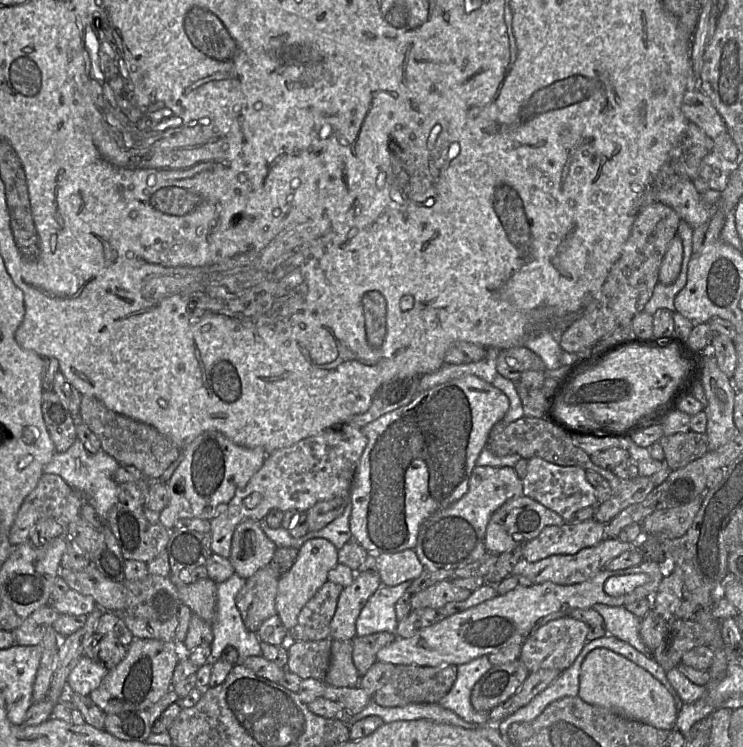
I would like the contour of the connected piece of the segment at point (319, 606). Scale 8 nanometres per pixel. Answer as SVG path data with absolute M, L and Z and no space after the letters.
M326 581L301 609L297 623L289 631L289 642L329 638L330 623L343 588L339 584Z

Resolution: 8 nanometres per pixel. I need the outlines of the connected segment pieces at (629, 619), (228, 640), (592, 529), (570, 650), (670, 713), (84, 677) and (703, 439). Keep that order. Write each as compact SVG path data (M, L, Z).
M598 603L592 609L603 617L603 627L607 634L627 642L643 654L652 655L640 637L641 618L629 612L624 606Z
M234 573L226 581L217 584L217 602L214 621L211 623L213 641L207 659L213 665L227 646L233 646L240 660L249 656L261 656L260 643L255 632L249 631L236 606L235 598L246 580Z
M591 518L560 526L546 526L534 539L523 545L523 559L536 562L552 555L573 555L606 538L606 525Z
M564 616L547 622L535 630L522 644L519 660L530 673L541 669L563 672L572 665L587 641L589 625L583 621Z
M597 648L585 657L578 696L588 704L604 707L622 717L662 730L675 729L677 711L667 689L648 671L610 649Z
M83 655L68 676L67 692L89 695L99 687L108 671L102 664Z
M689 430L664 435L659 440L659 443L664 450L665 461L671 470L687 465L709 450L706 432L698 433Z

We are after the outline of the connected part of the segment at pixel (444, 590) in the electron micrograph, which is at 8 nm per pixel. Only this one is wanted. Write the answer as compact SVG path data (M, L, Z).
M450 580L437 582L410 598L412 610L420 608L443 608L447 603L467 599L471 591L454 586Z

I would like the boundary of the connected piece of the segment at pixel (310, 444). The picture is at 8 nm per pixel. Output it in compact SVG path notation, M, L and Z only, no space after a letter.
M344 423L324 430L318 435L301 440L290 447L279 449L268 454L262 467L254 474L247 485L237 491L229 503L220 509L210 520L212 553L224 558L229 558L233 532L237 525L245 520L259 522L264 519L271 510L280 510L283 512L298 510L305 513L315 504L322 501L334 498L349 499L353 478L366 445L367 438L362 430Z

